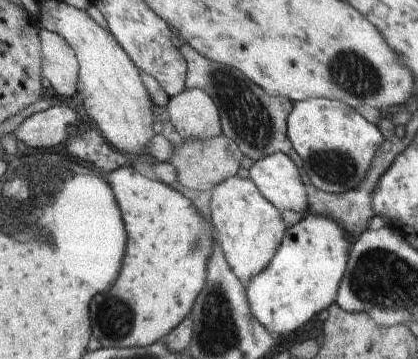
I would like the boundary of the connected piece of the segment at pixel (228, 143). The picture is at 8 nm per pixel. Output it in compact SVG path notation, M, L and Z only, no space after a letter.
M220 133L218 137L190 137L183 139L182 143L174 145L174 155L168 161L176 169L177 181L180 185L198 191L213 191L218 183L222 183L230 177L237 175L242 167L241 148L238 143L225 134Z

